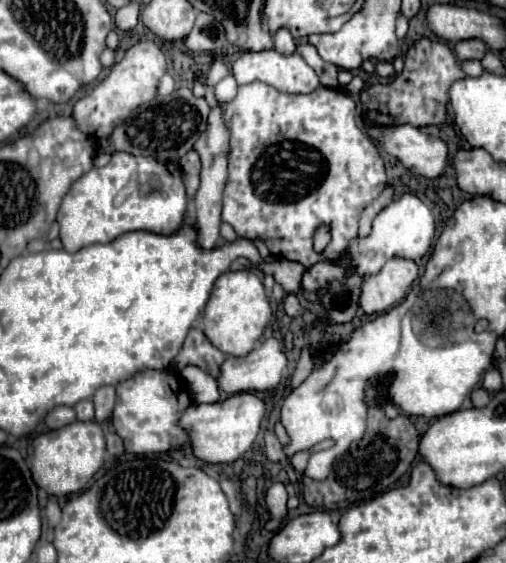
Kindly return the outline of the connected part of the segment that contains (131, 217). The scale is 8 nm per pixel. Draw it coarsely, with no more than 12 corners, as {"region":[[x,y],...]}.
{"region":[[112,153],[66,193],[68,253],[130,231],[174,233],[180,171]]}

